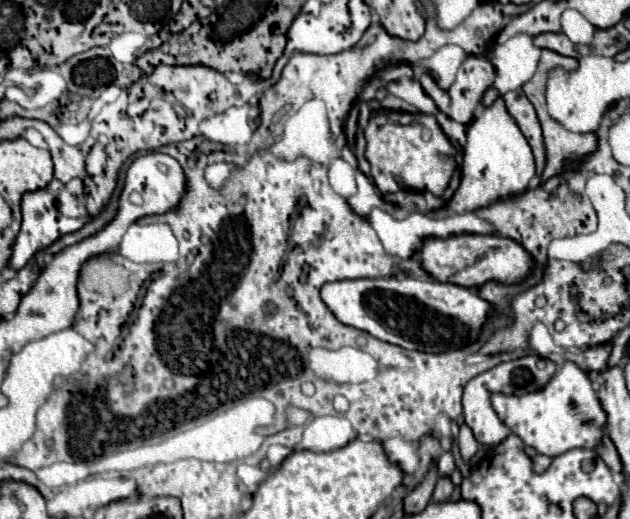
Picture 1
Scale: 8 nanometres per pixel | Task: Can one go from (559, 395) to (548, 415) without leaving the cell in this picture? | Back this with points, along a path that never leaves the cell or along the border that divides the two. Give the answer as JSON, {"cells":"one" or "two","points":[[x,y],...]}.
{"cells":"one","points":[[556,405]]}

